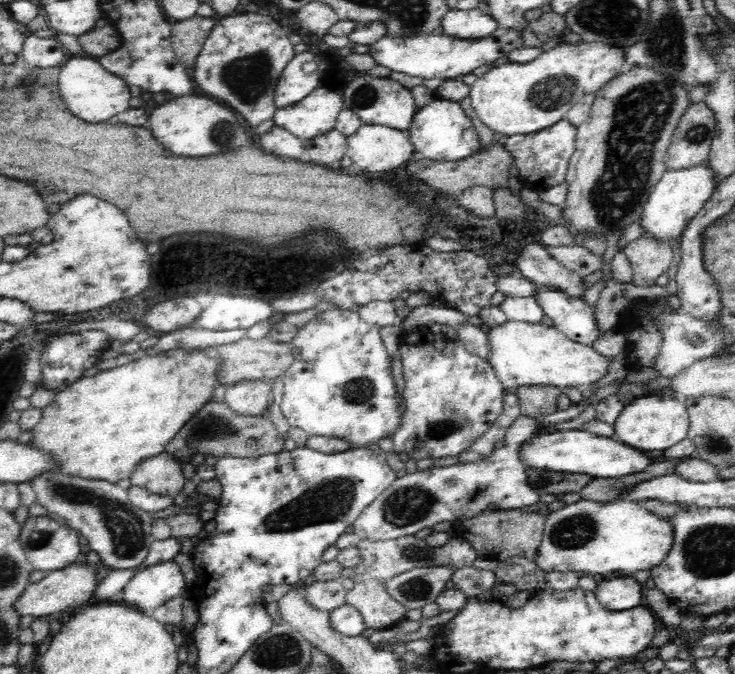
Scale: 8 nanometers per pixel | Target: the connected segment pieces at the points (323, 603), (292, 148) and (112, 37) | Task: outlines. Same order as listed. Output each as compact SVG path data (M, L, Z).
M340 580L316 581L306 587L306 601L316 610L330 612L346 604L347 590Z
M275 125L270 131L260 134L258 138L260 138L260 146L266 152L282 158L298 158L305 148L304 140Z
M105 18L98 20L98 24L85 33L78 36L78 42L80 42L82 50L86 54L90 54L92 58L102 57L107 53L114 52L121 43L117 28Z

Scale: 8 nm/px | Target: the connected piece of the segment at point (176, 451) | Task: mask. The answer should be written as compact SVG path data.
M211 398L188 420L178 434L166 444L166 453L170 454L179 463L189 462L197 453L205 455L212 453L218 459L224 456L238 458L258 458L266 454L275 454L284 450L284 438L276 426L267 418L262 422L239 415L234 412L223 400L216 402Z

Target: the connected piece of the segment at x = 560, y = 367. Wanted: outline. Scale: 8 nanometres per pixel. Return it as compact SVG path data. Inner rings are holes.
M506 320L502 326L490 328L488 362L507 392L514 386L558 386L584 388L608 374L611 360L596 352L591 345L568 340L555 326Z

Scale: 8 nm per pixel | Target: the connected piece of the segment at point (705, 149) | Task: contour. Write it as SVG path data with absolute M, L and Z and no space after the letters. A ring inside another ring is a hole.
M702 101L689 107L678 120L663 158L668 171L702 165L710 154L710 140L716 126L714 114Z

